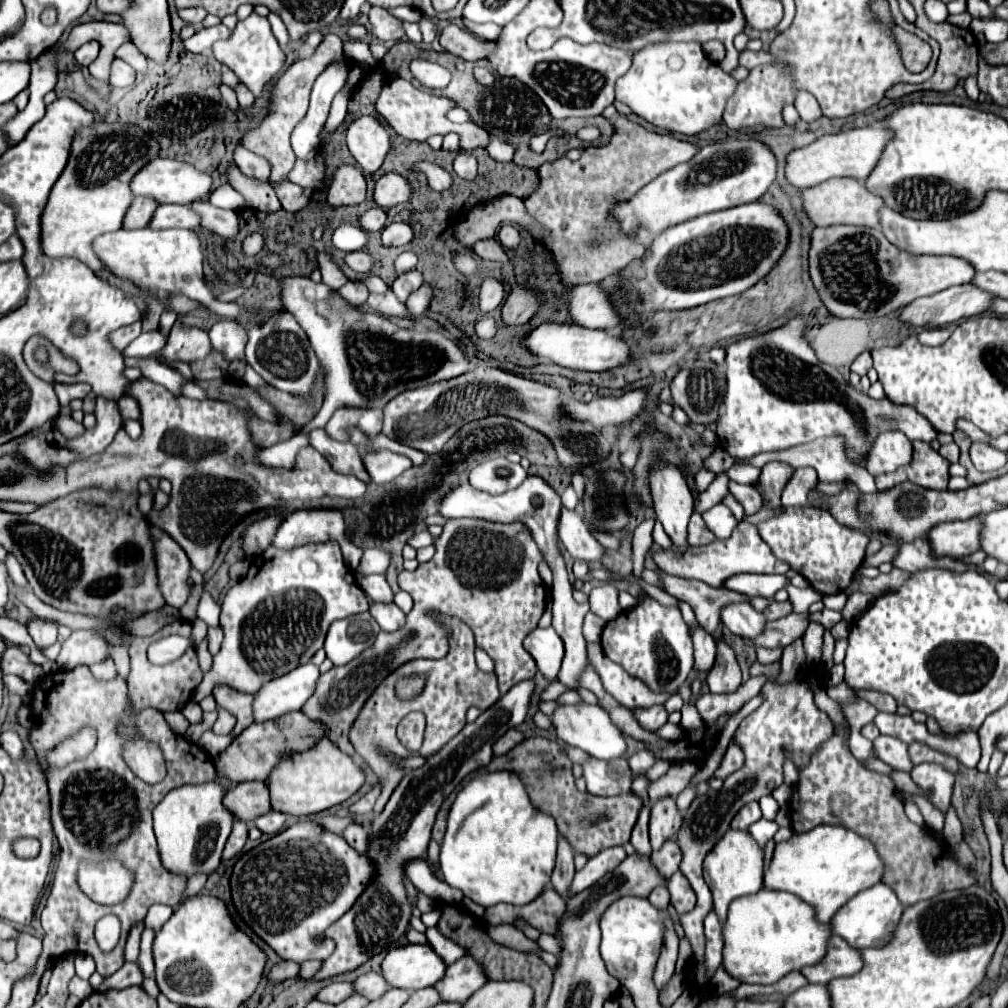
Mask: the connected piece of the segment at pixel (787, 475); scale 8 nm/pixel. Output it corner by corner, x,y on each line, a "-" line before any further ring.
769,462
761,468
757,486
763,490
763,508
781,508
781,492
791,480
795,468
785,462

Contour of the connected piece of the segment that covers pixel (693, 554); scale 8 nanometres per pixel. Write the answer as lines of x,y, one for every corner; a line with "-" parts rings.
739,522
737,528
733,530
731,538
727,538
727,540
711,542
711,546
689,548
689,554
685,558
675,558
673,550
669,548
669,550
655,552
653,560
659,566
659,570
665,570
667,574
677,574
683,578
697,578
697,580
703,580
715,588
723,586
723,582
735,574
745,574
745,572
751,572
751,574
785,574
791,568
787,562
781,562
773,556
769,546
757,534
757,528
753,524
747,524
747,522

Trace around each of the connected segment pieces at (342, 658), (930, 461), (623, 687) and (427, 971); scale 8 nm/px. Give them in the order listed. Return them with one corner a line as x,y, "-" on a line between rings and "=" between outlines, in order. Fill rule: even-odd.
369,612
333,622
325,638
327,658
337,666
351,662
375,642
379,630
381,628
377,626
377,622
373,622
373,616
=
913,442
913,462
901,470
895,470
893,474
883,474
881,478
875,478
877,490
891,490
897,484
913,482
927,490
947,490
949,480
949,462
935,452
925,442
=
587,644
587,654
599,672
605,690
623,706
635,708
635,706
651,706
651,704
665,704
671,694
667,692
653,692
645,682
639,678
633,678
621,670
615,662
605,658
599,644
=
407,944
391,950
383,960
383,976
395,988
421,990
445,976
445,962
429,944

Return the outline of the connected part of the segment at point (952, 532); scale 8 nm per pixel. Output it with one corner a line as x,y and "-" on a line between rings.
973,516
969,520
937,524
929,530
929,538
933,538
933,546
937,546
937,554
963,558
981,550
981,528
983,528
981,518

